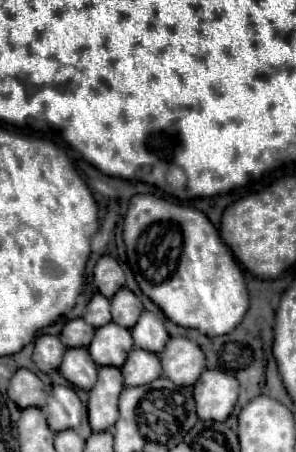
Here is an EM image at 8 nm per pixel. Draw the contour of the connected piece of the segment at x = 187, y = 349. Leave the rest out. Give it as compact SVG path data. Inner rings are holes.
M185 337L169 339L163 353L159 353L163 373L177 385L195 385L199 373L205 369L203 351Z

